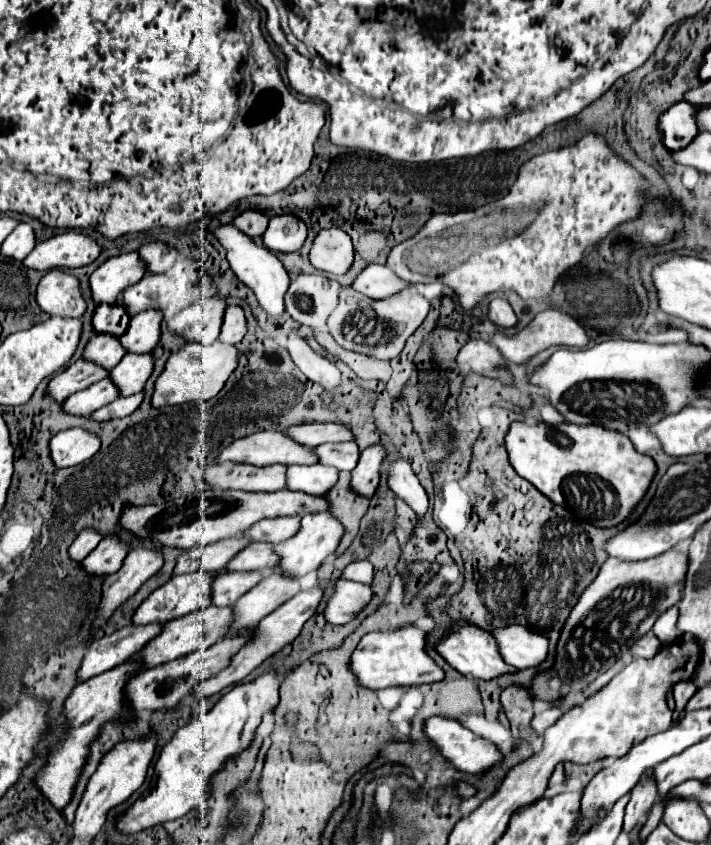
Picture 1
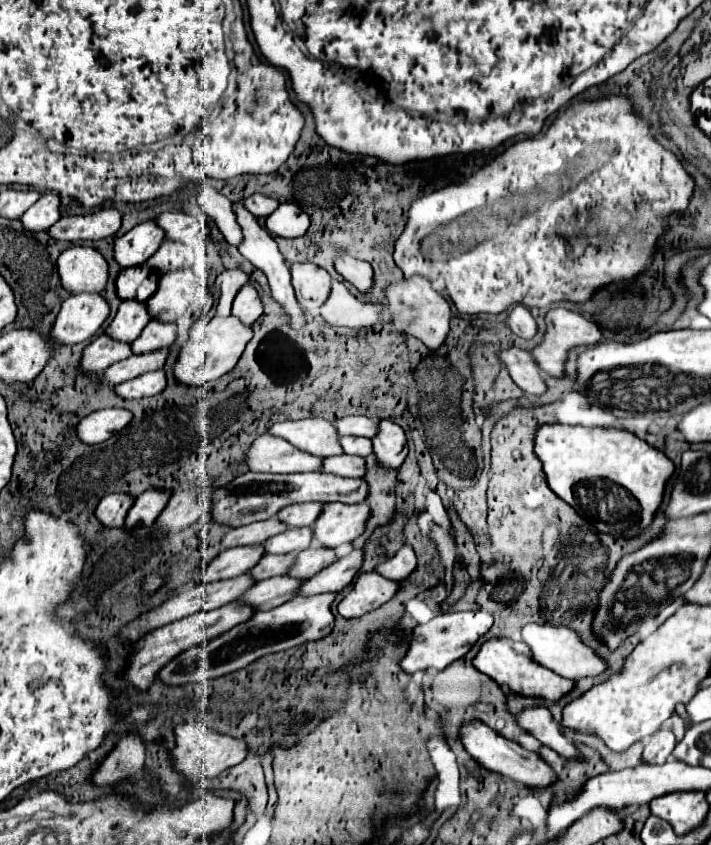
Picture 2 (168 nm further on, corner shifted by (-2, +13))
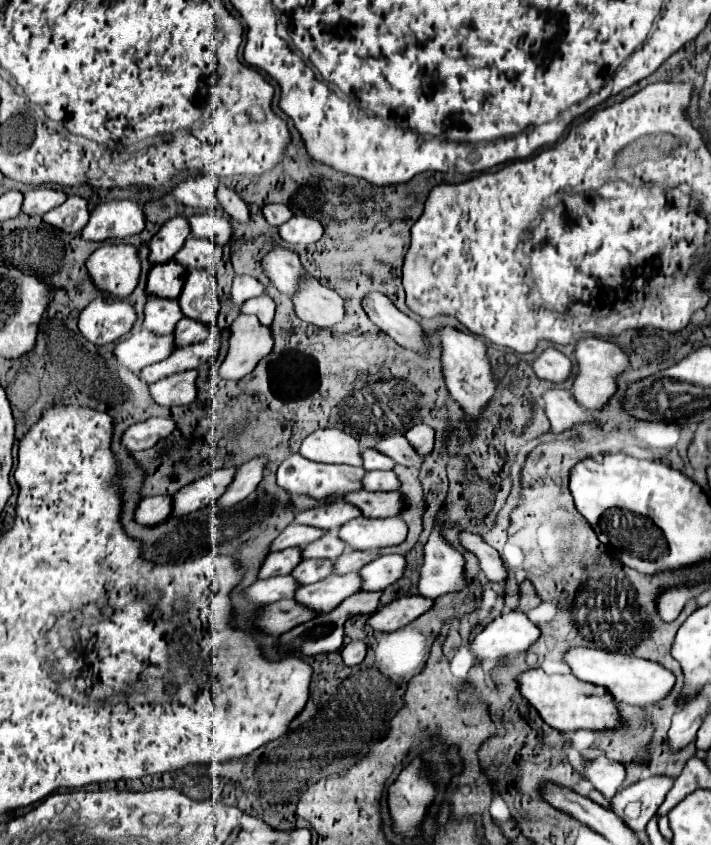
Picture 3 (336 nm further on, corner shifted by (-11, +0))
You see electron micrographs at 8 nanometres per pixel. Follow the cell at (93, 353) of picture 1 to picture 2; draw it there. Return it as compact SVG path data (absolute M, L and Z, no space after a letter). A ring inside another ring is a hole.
M123 301L107 333L115 335L117 339L133 341L139 337L139 333L149 321L151 321L151 315L145 301Z

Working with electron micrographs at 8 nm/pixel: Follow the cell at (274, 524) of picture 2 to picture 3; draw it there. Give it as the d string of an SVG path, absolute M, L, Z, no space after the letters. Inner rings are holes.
M290 524L288 528L284 528L284 532L280 532L280 536L272 542L270 552L278 552L284 548L304 548L306 544L310 544L312 540L324 536L326 532L320 528L312 528L312 526L300 526L300 524Z

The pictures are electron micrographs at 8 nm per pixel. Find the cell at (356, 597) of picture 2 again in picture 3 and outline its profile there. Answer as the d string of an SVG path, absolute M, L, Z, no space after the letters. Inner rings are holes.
M400 596L370 614L368 626L380 632L394 632L434 606L434 600L424 596Z

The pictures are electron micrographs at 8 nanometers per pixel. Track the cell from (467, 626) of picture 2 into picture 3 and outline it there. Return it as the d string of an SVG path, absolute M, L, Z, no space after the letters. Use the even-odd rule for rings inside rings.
M506 612L492 620L476 638L468 644L472 656L482 660L498 660L508 654L528 650L540 636L540 630L522 612Z

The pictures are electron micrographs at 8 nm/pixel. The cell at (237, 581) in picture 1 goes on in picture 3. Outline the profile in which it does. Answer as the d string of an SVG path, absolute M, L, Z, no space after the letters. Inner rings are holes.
M302 560L292 570L292 578L298 580L300 586L314 584L314 582L326 578L328 574L332 574L332 562L330 560Z

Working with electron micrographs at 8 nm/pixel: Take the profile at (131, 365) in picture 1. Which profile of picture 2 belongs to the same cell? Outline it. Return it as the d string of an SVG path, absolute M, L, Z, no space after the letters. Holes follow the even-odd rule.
M153 319L143 331L141 335L133 341L133 353L141 355L141 353L149 353L149 351L157 351L161 347L169 347L173 345L173 341L177 339L177 325L175 323L163 323L159 319Z

